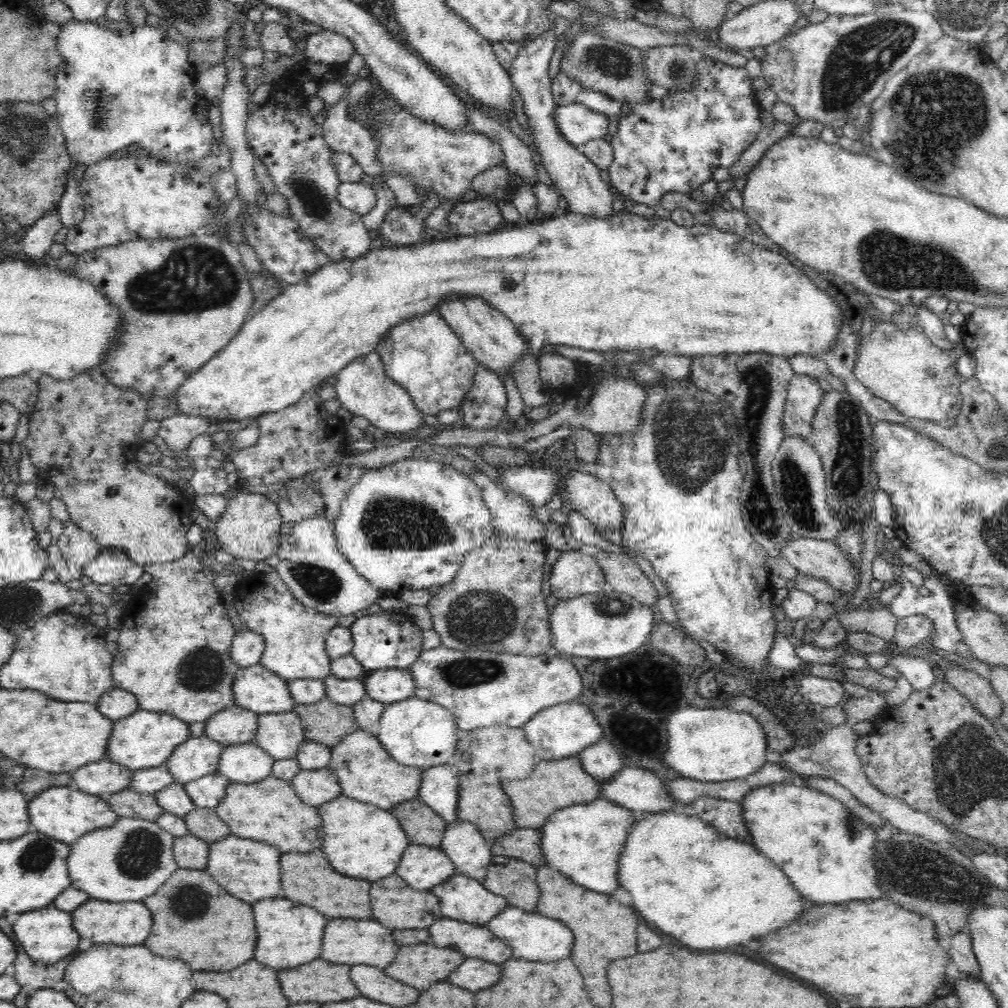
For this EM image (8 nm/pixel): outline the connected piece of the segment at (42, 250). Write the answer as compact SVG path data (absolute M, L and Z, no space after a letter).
M48 213L39 218L32 226L27 228L27 233L23 238L23 250L27 259L34 264L41 264L44 256L48 255L48 250L54 243L54 234L60 230L62 224L58 213Z

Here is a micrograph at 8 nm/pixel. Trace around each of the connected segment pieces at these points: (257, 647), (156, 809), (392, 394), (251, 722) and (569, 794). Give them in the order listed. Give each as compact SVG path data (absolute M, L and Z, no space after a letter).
M250 628L240 630L232 641L233 659L243 667L257 665L261 661L266 644L265 636Z
M130 788L107 798L109 805L120 817L144 818L154 822L165 813L156 794L146 794Z
M377 352L343 368L341 373L337 374L335 390L341 406L348 410L349 415L362 416L384 432L406 434L424 426L425 413L417 407L408 391L389 377Z
M236 704L213 714L205 722L206 734L225 747L254 742L258 738L261 716L258 711Z
M578 756L562 761L542 761L524 781L504 781L502 785L513 802L520 829L541 829L557 810L592 802L603 792L600 782L586 772Z

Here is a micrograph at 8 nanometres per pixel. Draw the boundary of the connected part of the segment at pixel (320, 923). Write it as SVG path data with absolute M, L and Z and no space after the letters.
M270 898L266 902L254 904L254 916L258 926L256 960L264 966L286 970L320 958L328 918L318 914L318 910L314 910L312 906L302 906L298 902L290 902L284 898Z

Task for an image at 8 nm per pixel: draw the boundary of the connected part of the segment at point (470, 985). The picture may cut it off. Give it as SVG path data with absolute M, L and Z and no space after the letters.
M469 958L464 965L450 974L448 981L456 986L462 986L465 990L486 990L500 982L502 978L502 966L479 958Z

